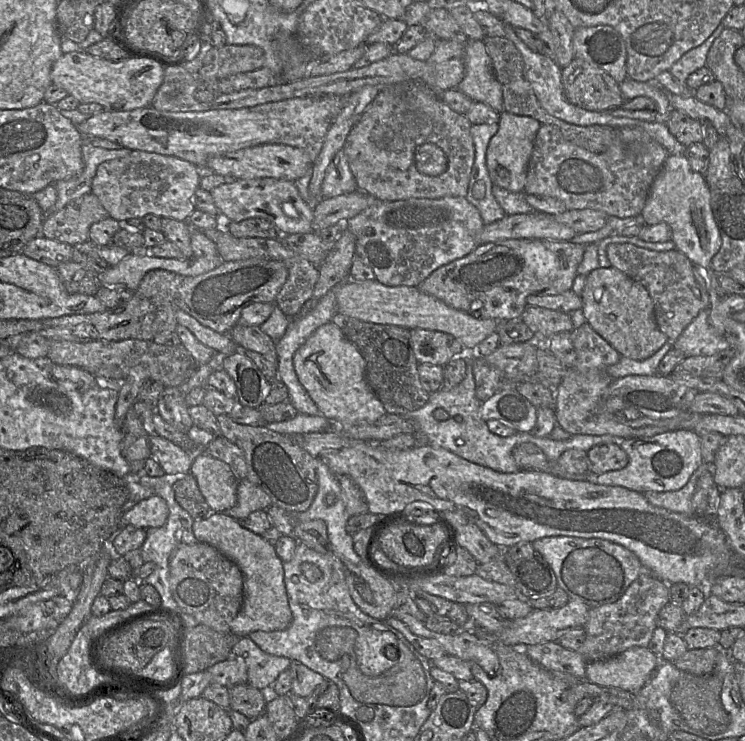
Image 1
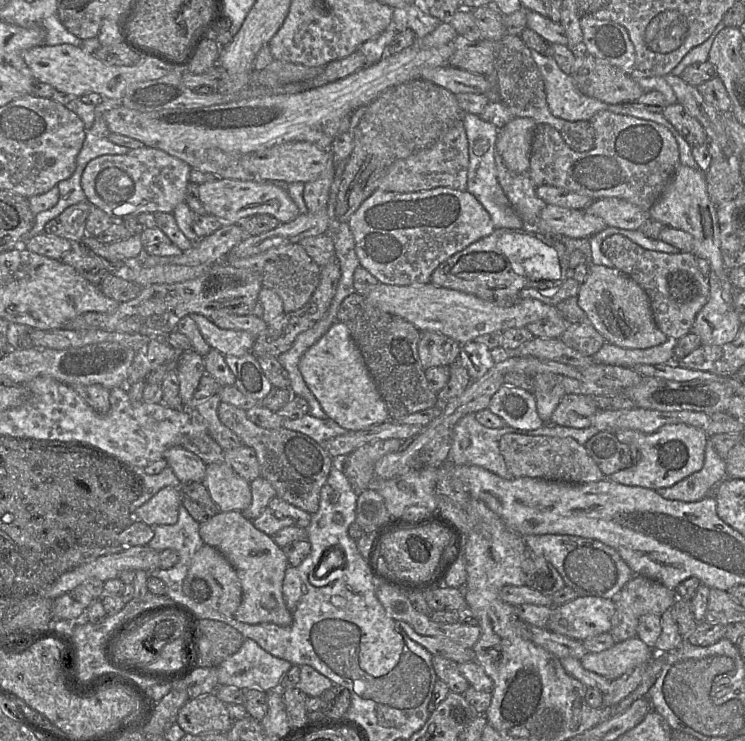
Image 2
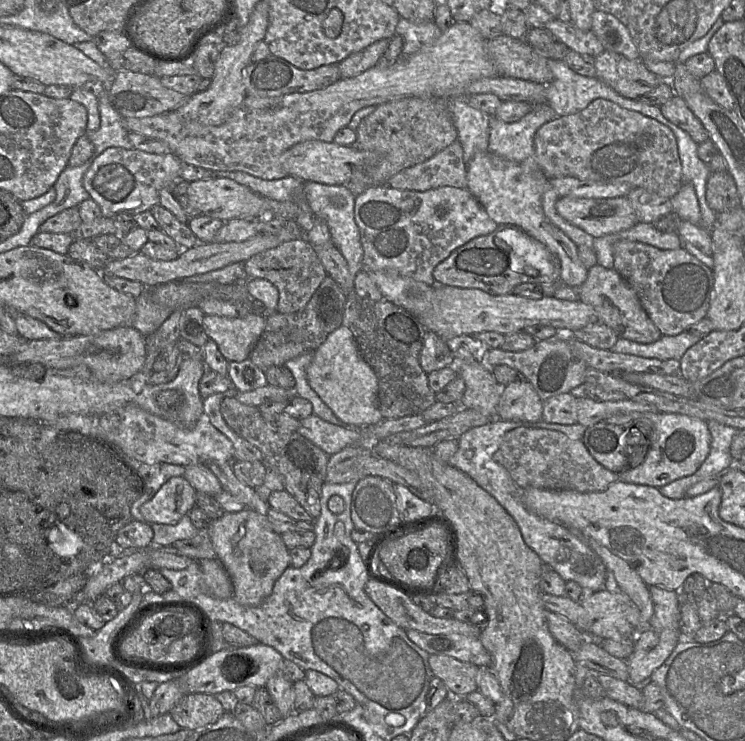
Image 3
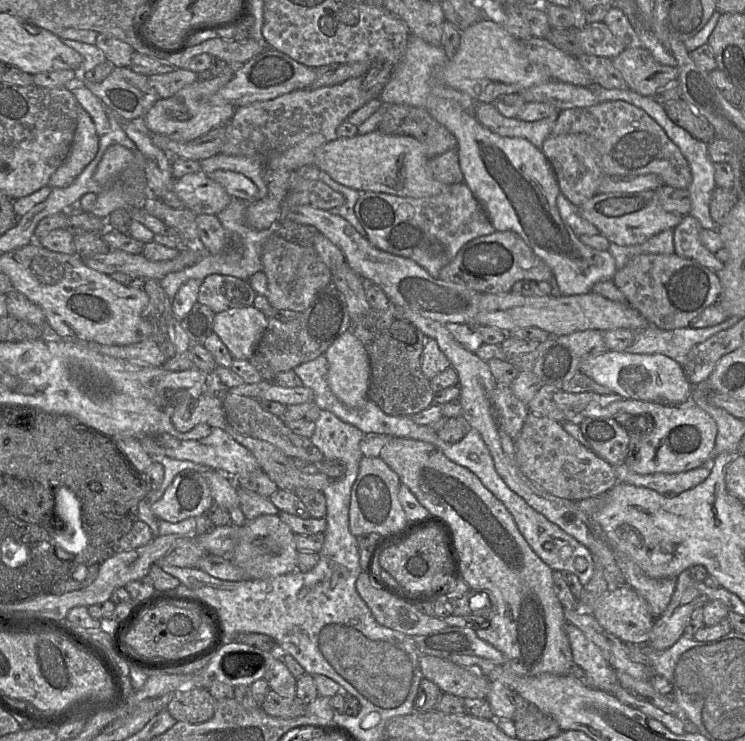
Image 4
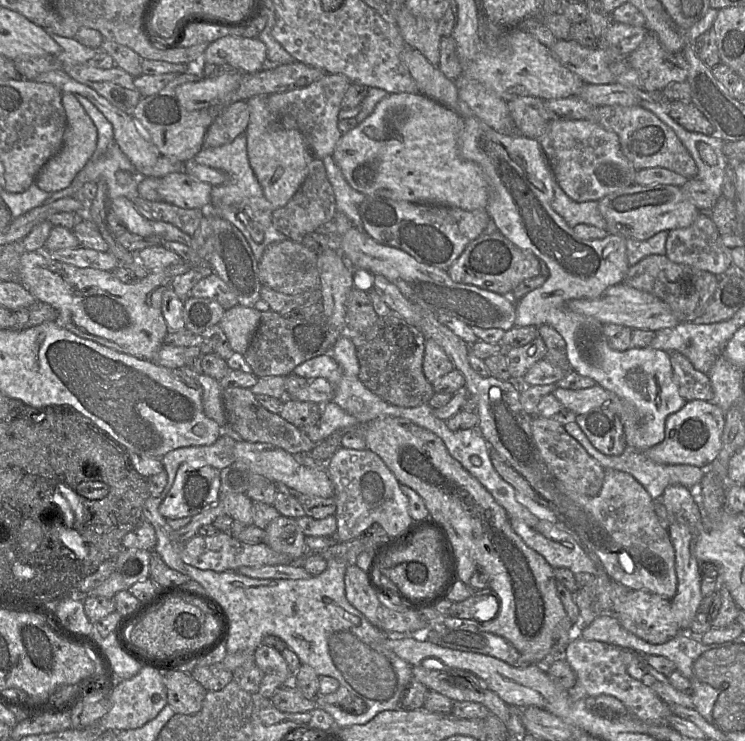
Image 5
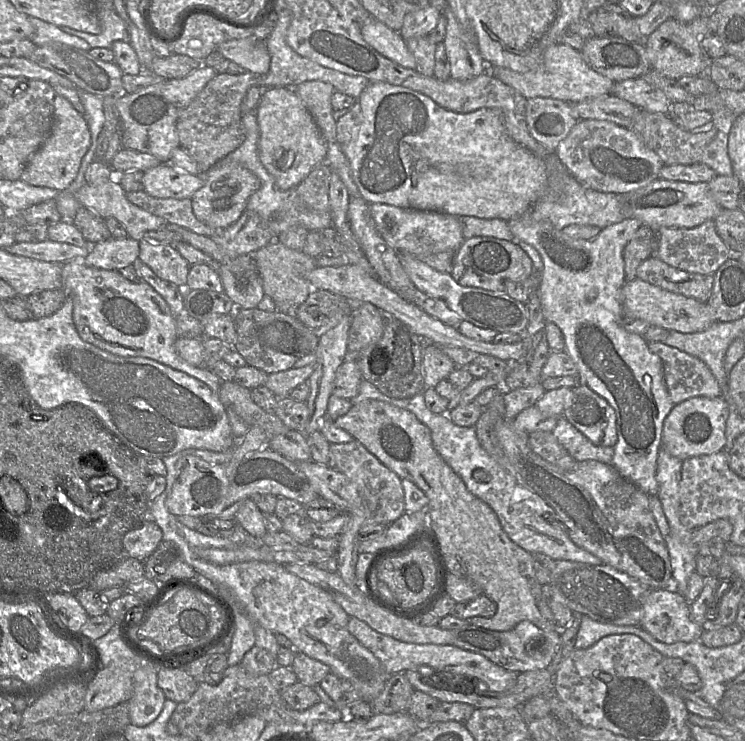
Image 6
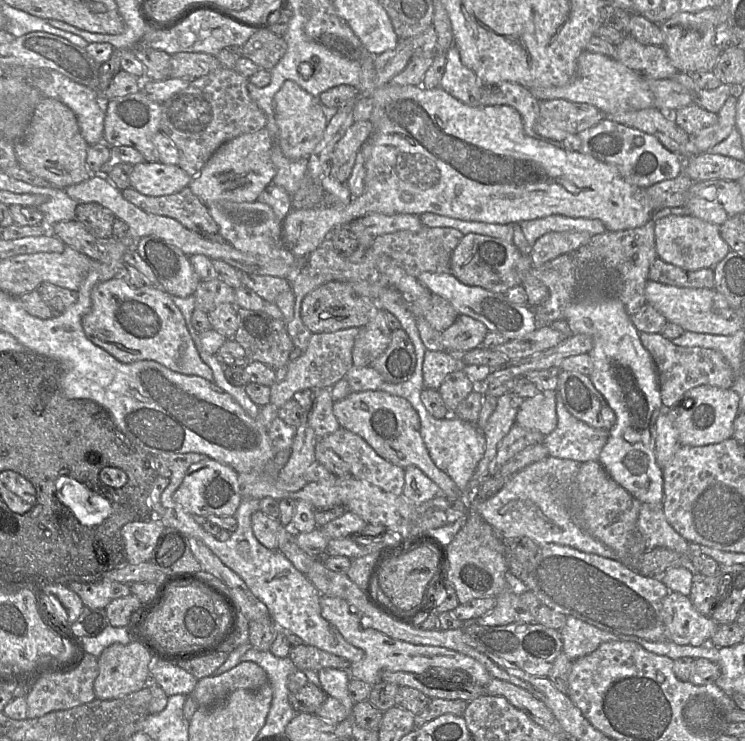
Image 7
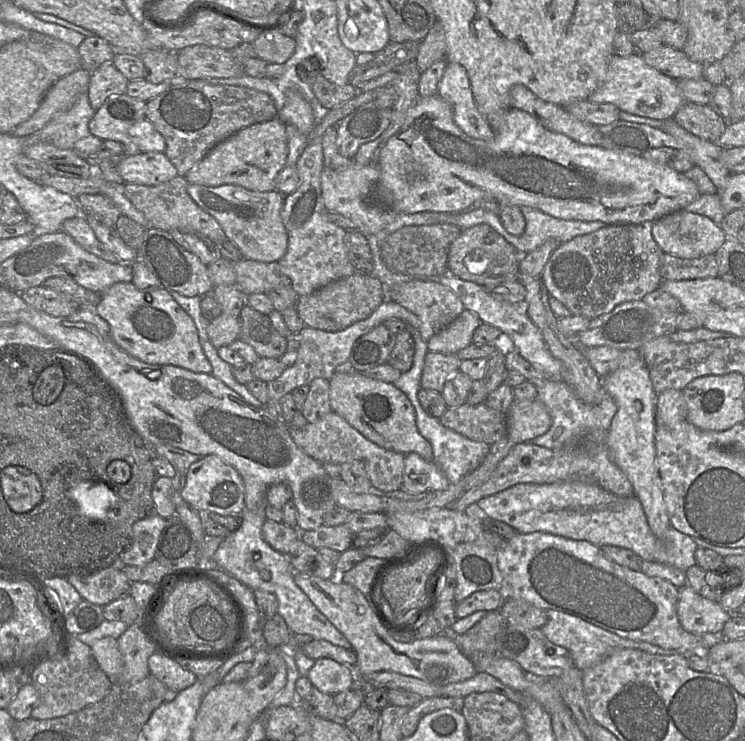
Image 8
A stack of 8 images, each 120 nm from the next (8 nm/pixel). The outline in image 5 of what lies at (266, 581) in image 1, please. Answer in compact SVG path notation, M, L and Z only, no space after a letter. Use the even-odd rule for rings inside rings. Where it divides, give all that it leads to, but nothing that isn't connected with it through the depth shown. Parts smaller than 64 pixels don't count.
M280 515L265 529L264 543L279 553L300 560L308 553L305 534L296 519Z

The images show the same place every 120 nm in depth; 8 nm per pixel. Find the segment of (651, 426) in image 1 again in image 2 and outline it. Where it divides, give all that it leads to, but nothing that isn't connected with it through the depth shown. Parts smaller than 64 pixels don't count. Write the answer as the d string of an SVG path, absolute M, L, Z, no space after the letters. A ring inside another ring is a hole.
M565 394L549 421L565 427L590 427L592 417L600 410L592 397L586 394Z

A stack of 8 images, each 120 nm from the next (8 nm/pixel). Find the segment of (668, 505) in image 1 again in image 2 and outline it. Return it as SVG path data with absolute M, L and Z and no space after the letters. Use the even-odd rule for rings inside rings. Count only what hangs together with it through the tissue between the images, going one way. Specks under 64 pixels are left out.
M708 438L703 467L673 486L656 489L656 492L668 500L696 502L708 496L710 488L719 485L724 478L726 478L725 459L717 454Z

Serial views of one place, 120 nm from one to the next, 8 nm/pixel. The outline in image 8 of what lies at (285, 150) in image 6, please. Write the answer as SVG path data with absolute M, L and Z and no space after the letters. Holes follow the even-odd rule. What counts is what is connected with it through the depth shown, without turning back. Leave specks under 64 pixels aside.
M289 88L286 91L285 103L278 117L285 124L295 125L306 135L316 126L310 102L303 97L299 88Z

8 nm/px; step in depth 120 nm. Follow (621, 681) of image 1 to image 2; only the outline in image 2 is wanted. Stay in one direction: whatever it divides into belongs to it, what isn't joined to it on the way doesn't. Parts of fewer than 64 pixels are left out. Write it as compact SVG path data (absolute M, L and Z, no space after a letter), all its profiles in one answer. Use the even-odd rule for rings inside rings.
M636 636L607 650L588 652L580 662L584 669L613 681L635 666L648 664L654 657L654 649Z

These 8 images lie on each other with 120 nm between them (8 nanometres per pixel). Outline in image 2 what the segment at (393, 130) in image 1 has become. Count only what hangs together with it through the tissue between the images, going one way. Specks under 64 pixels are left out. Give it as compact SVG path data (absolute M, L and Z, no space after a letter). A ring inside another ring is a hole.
M462 118L430 147L396 160L379 179L377 189L407 193L436 187L449 187L465 191L467 189L468 165L468 141Z

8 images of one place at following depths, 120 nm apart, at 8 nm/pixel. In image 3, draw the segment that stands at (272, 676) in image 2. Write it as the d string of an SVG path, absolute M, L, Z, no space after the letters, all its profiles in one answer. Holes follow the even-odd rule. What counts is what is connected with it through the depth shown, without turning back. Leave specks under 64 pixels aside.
M257 643L248 647L227 648L212 653L198 666L180 676L180 688L185 694L207 693L216 695L234 691L242 686L265 687L267 681L278 673L284 657L273 647Z

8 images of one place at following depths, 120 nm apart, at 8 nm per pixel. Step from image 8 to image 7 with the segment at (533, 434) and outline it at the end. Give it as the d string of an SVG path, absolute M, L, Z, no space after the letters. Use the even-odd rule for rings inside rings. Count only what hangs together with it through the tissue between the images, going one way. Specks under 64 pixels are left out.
M542 391L533 398L524 399L517 416L516 423L547 436L557 427L556 391Z

